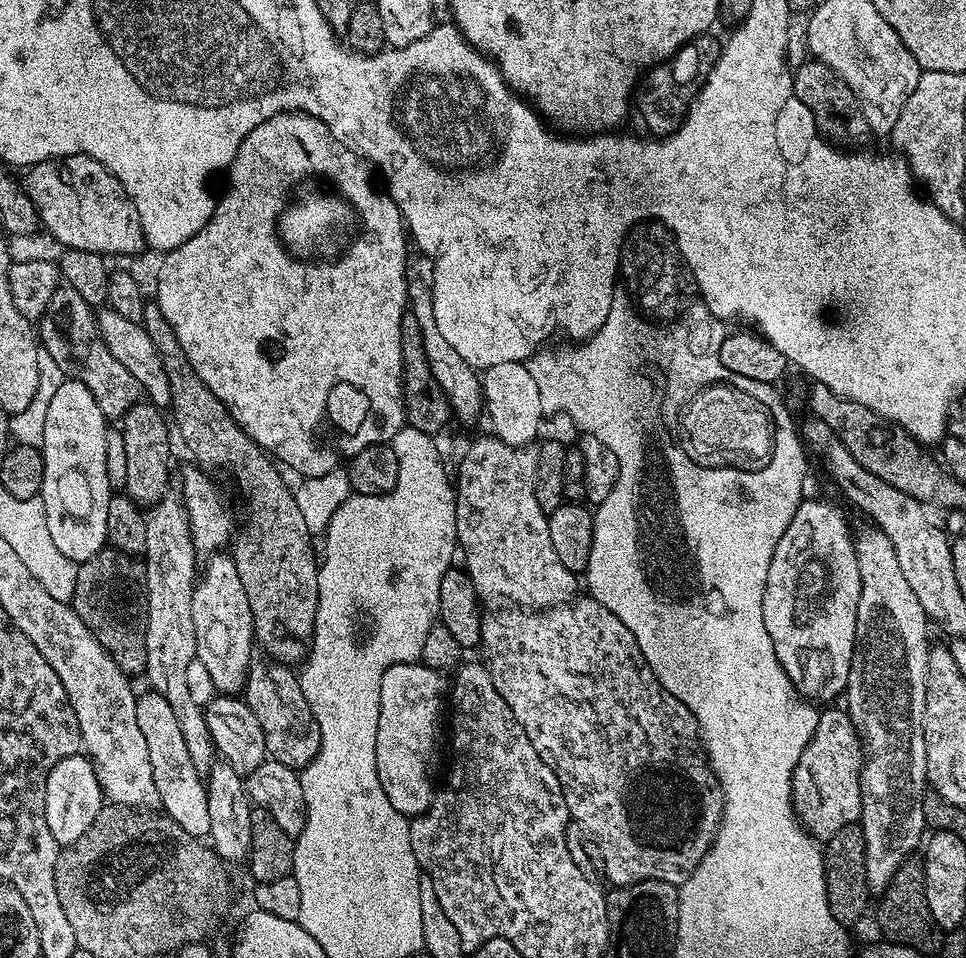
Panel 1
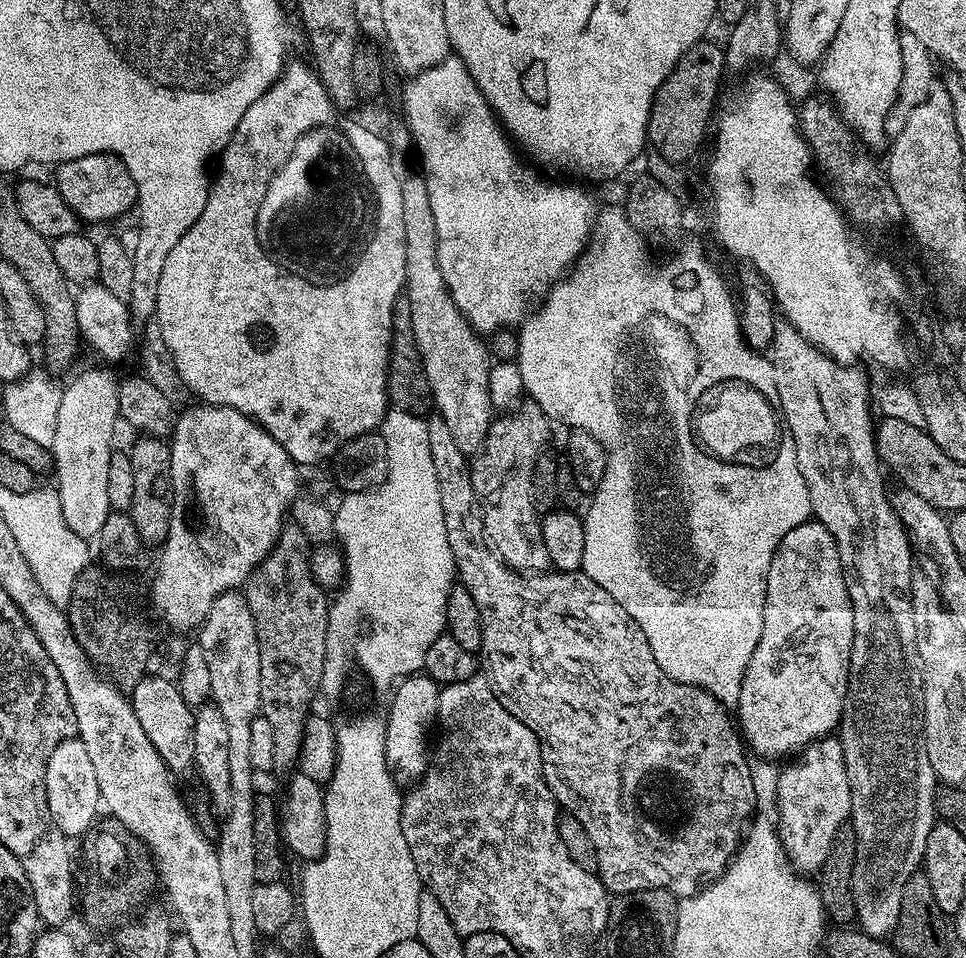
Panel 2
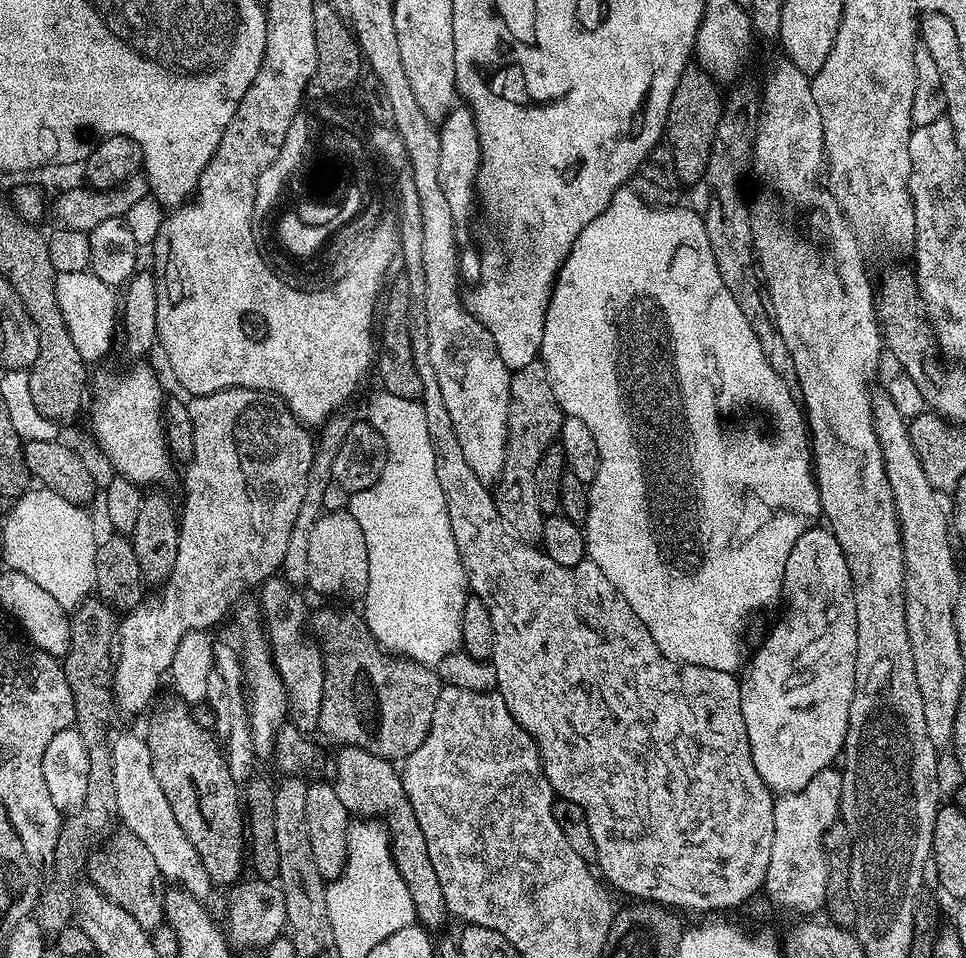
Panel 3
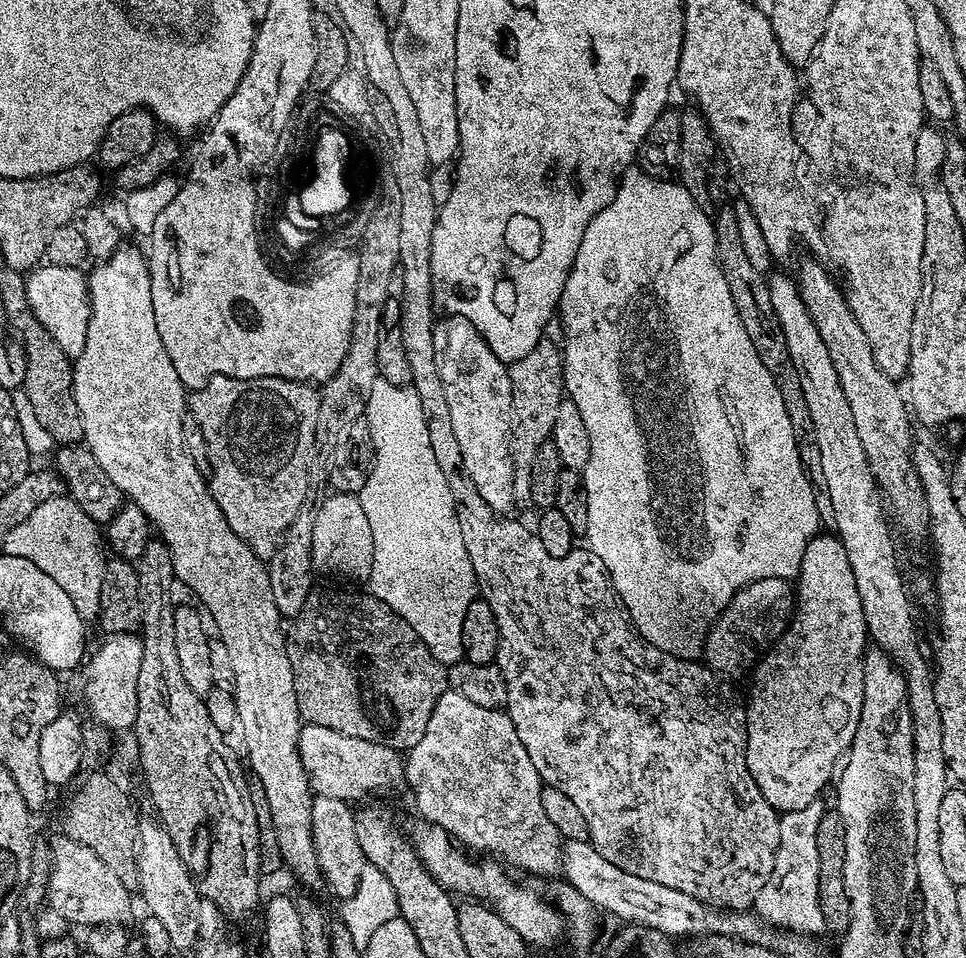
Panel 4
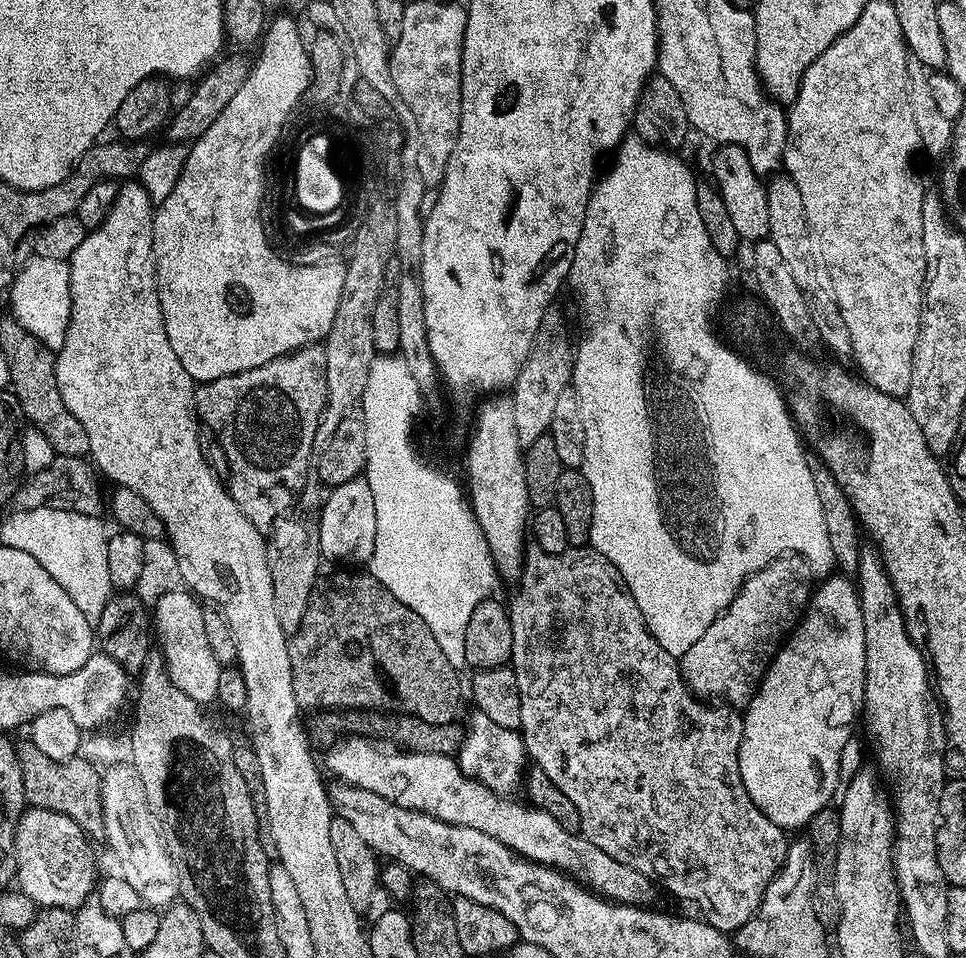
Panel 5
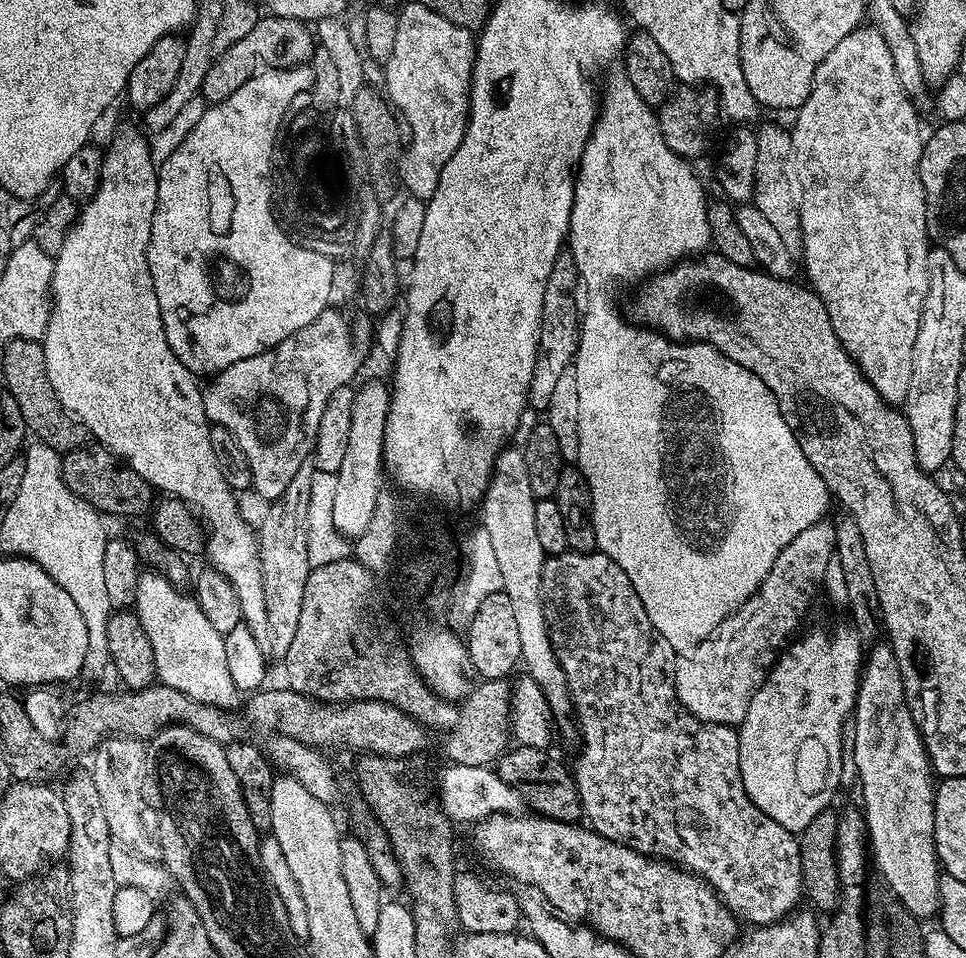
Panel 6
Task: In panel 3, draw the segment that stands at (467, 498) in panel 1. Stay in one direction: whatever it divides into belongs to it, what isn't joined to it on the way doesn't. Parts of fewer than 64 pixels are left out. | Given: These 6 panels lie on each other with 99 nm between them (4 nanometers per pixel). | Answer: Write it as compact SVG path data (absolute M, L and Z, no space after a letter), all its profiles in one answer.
M539 363L525 364L512 372L510 399L508 400L508 441L504 451L504 465L494 488L496 509L504 527L518 540L539 541L544 525L544 516L536 505L534 495L534 470L538 458L559 437L562 413L554 394L544 377Z

